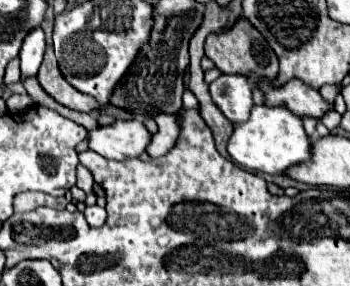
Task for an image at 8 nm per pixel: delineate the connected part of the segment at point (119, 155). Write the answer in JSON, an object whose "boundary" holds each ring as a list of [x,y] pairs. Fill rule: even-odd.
{"boundary":[[[138,119],[114,121],[108,127],[98,127],[88,133],[90,149],[106,159],[124,161],[128,157],[140,157],[146,153],[152,133]]]}

